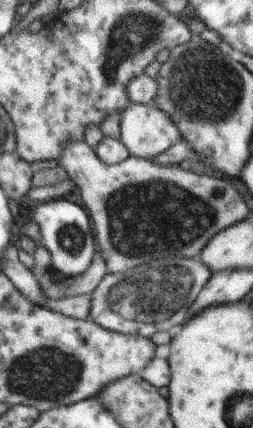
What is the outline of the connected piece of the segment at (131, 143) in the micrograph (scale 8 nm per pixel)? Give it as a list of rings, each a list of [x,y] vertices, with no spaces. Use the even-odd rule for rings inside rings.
[[[132,103],[122,112],[120,135],[130,157],[151,159],[181,140],[181,132],[156,105]]]

